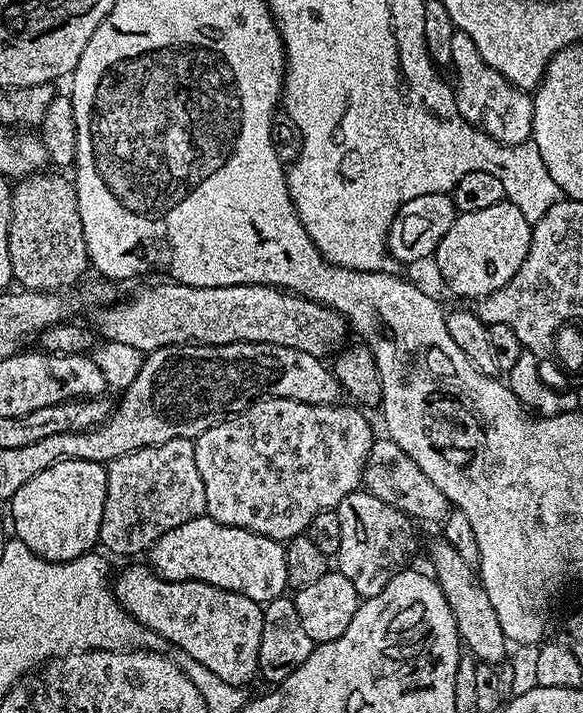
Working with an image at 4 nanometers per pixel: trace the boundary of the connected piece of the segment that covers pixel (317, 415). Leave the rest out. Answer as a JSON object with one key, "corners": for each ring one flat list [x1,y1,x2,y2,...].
{"corners":[[268,396,251,404,245,412,210,426,194,440,194,462,198,462,198,474,202,474,202,486,206,486,207,516,231,528,250,530,281,542,305,535,318,514,333,511,346,494,361,487,374,433,371,422,359,411,363,412,344,402,307,404]]}

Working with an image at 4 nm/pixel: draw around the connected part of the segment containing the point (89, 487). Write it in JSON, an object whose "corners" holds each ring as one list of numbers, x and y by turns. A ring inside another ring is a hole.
{"corners":[[63,460,54,462,54,466,46,466,42,474,34,474,34,478,26,482,26,486,18,486,10,501,12,524,16,527,15,539,21,540,31,552,50,562,70,562,82,554,93,551,100,539,102,510,106,506,107,473,107,467,98,462]]}

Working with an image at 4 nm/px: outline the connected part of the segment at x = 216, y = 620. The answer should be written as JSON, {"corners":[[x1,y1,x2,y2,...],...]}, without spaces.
{"corners":[[132,562,114,580,116,600,144,628,159,632,222,682,248,686,258,676,258,642,262,642,263,607,242,594,197,580,163,580,151,567]]}

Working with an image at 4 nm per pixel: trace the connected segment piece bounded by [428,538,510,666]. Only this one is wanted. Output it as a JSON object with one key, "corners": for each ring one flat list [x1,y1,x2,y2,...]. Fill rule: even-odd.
{"corners":[[436,538,436,541,429,546,428,560,432,563,431,571,434,573,434,579,440,585,446,602,454,614,461,645,477,661,493,666,499,665,499,660,503,661,509,655,510,641,502,634,498,614,494,610,494,605,490,603,486,590,480,585,477,569,466,563,458,554,458,550,442,538]]}

